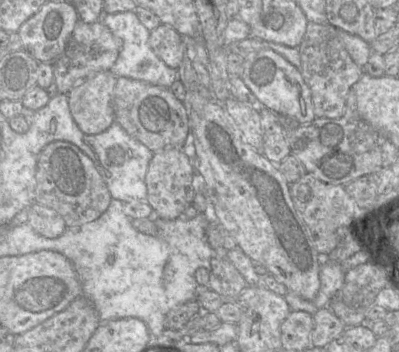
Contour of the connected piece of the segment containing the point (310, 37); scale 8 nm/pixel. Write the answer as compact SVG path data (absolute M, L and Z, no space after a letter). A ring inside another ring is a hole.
M308 22L304 38L298 46L300 73L311 91L315 117L340 118L344 114L347 94L360 79L363 70L351 58L339 38L339 31L330 24Z

